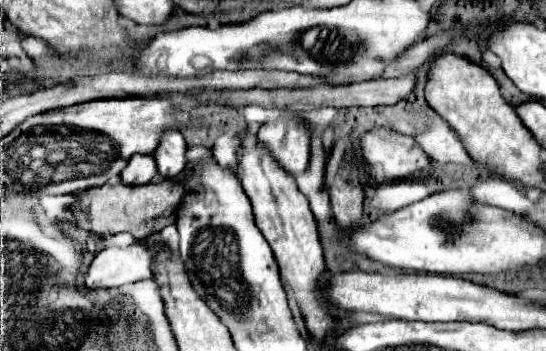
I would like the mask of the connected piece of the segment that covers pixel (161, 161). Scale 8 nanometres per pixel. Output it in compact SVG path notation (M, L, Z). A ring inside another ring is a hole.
M167 131L163 135L157 151L153 153L159 175L163 179L179 177L183 173L183 169L187 167L185 153L187 153L187 143L185 143L183 135L179 131Z

